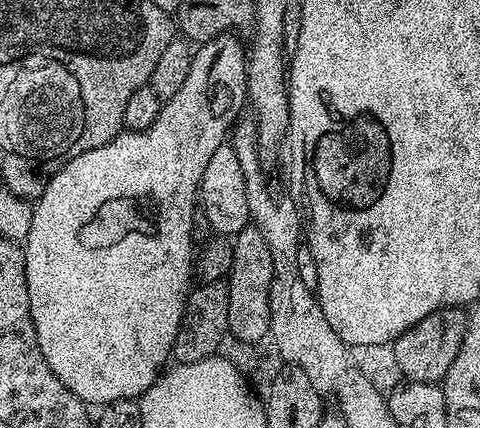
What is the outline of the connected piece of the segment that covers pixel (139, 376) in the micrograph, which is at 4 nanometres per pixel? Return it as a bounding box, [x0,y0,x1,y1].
[24,32,248,406]

